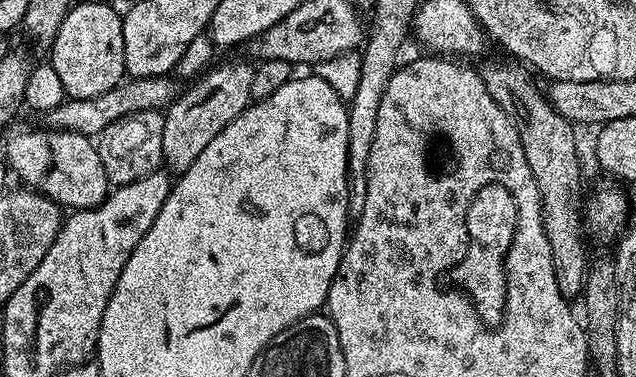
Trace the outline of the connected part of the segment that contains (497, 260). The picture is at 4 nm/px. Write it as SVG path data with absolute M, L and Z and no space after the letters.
M486 184L474 193L466 211L466 233L470 243L466 245L464 258L450 269L449 279L454 279L453 287L462 292L472 302L478 317L487 326L497 326L506 317L506 255L510 243L514 241L514 228L518 225L518 211L512 194L499 184Z

